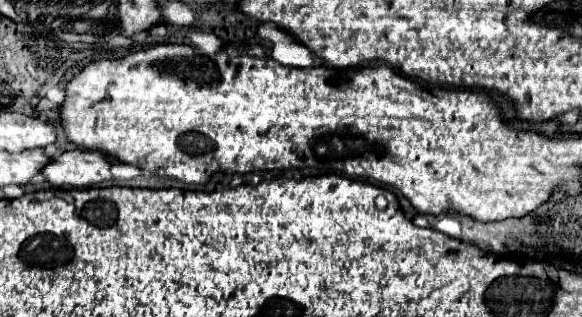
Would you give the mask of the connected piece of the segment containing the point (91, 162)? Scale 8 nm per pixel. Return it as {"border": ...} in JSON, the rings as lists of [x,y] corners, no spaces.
{"border":[[[65,151],[59,157],[53,157],[53,163],[47,163],[41,169],[41,175],[51,185],[69,185],[69,187],[93,187],[103,181],[111,181],[109,161],[99,151]]]}

